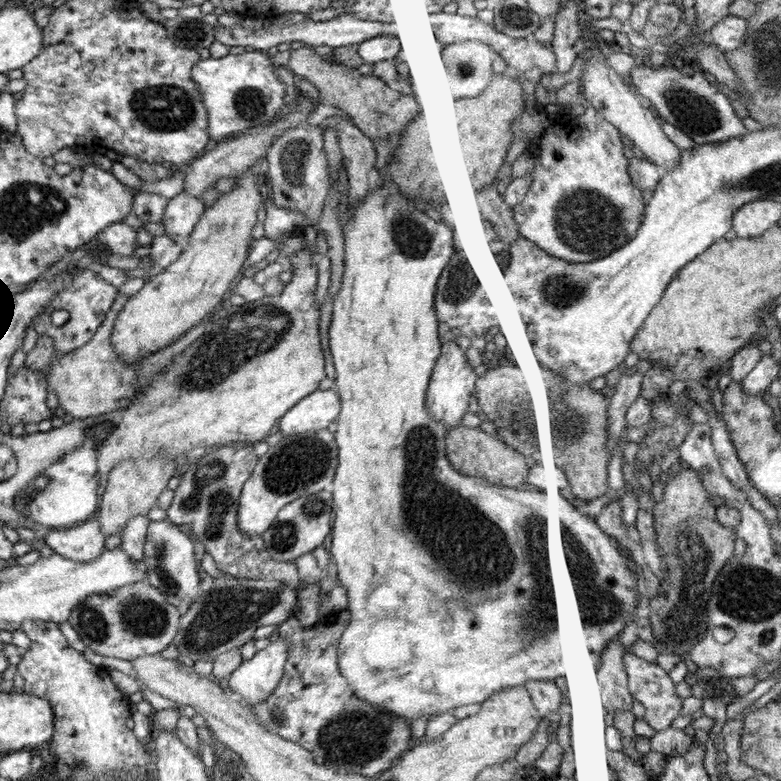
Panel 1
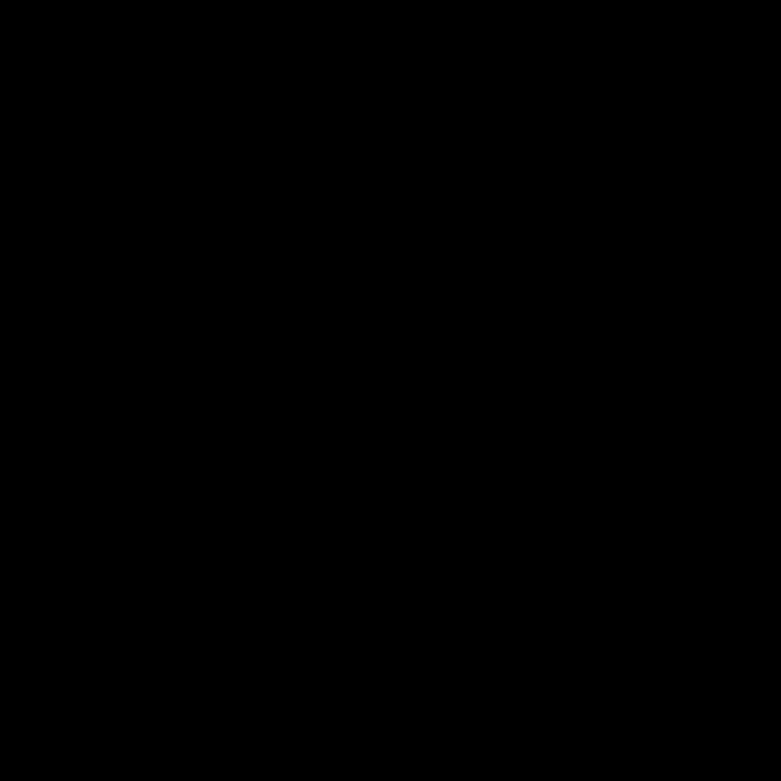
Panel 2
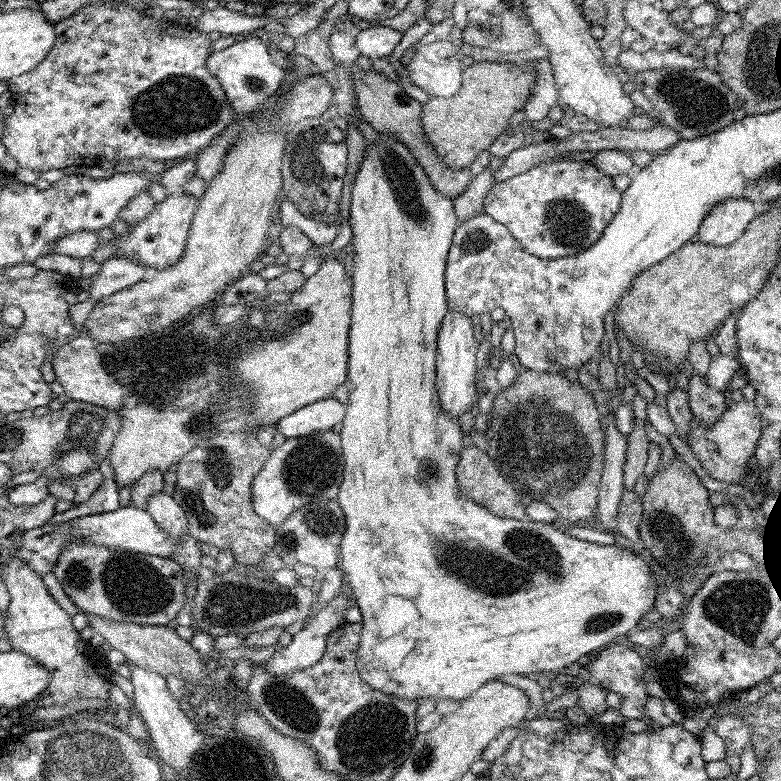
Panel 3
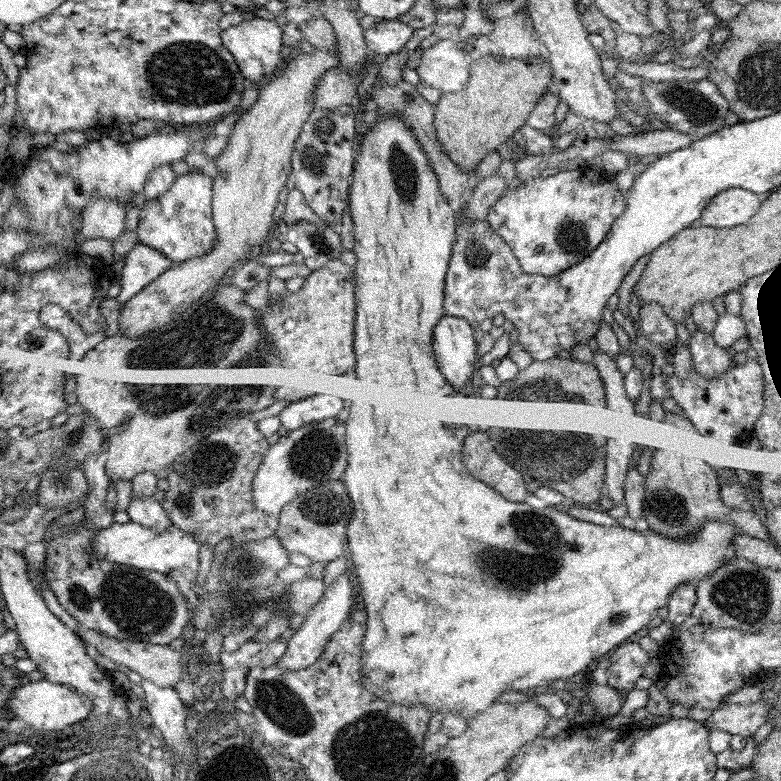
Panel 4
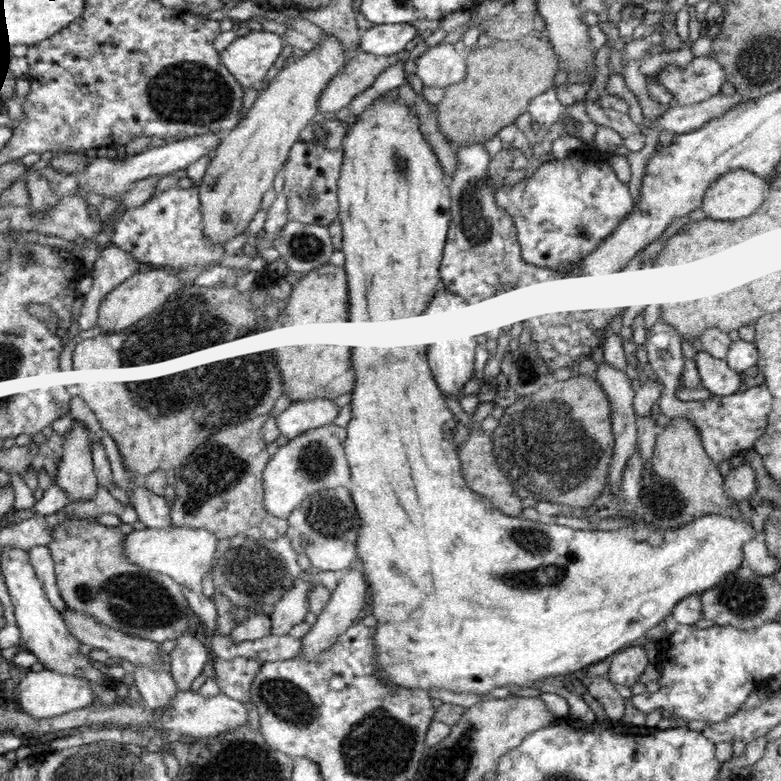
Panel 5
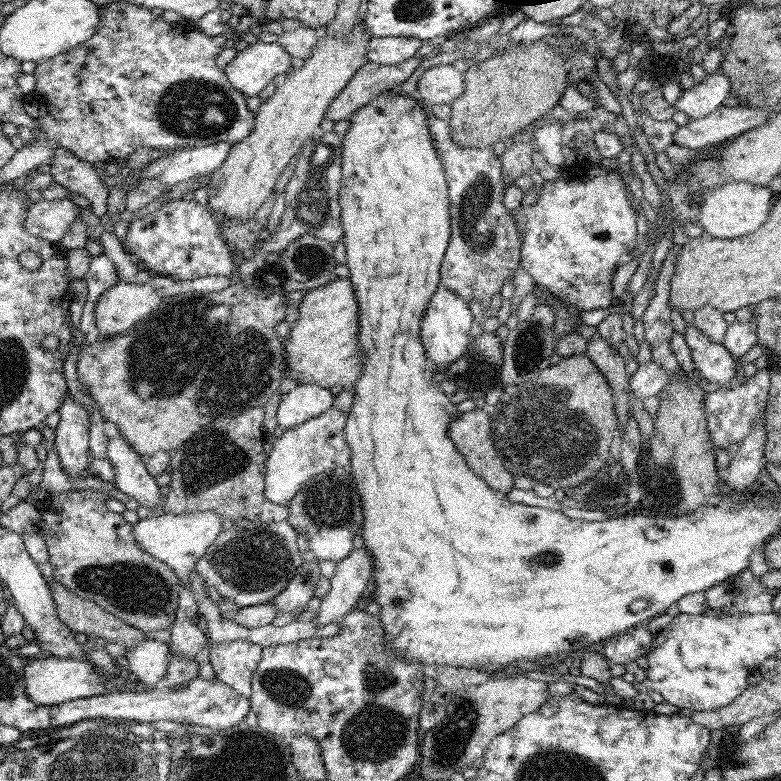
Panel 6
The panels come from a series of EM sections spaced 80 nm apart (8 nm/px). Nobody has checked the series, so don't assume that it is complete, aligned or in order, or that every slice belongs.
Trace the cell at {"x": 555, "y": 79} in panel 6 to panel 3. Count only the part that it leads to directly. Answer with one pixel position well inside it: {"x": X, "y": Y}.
{"x": 457, "y": 130}

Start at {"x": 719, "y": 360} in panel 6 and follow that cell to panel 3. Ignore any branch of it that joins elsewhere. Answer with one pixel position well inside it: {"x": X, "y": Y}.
{"x": 706, "y": 404}

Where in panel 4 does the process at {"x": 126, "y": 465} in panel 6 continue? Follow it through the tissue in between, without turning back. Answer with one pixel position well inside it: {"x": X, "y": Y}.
{"x": 145, "y": 510}

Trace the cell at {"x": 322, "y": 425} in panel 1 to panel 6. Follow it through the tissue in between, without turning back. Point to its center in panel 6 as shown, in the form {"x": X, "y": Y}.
{"x": 304, "y": 403}

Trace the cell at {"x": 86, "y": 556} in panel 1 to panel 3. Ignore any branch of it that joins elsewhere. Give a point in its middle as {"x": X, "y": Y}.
{"x": 78, "y": 490}

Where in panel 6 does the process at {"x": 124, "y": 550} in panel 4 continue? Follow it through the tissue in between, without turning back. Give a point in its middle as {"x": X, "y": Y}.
{"x": 180, "y": 541}

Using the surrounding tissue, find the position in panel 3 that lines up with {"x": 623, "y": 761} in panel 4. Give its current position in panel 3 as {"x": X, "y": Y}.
{"x": 611, "y": 755}

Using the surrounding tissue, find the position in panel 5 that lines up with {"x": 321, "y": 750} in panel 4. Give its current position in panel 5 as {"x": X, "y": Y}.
{"x": 327, "y": 746}

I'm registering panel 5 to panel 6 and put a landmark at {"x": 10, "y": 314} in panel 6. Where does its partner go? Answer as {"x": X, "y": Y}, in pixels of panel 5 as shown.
{"x": 9, "y": 312}

